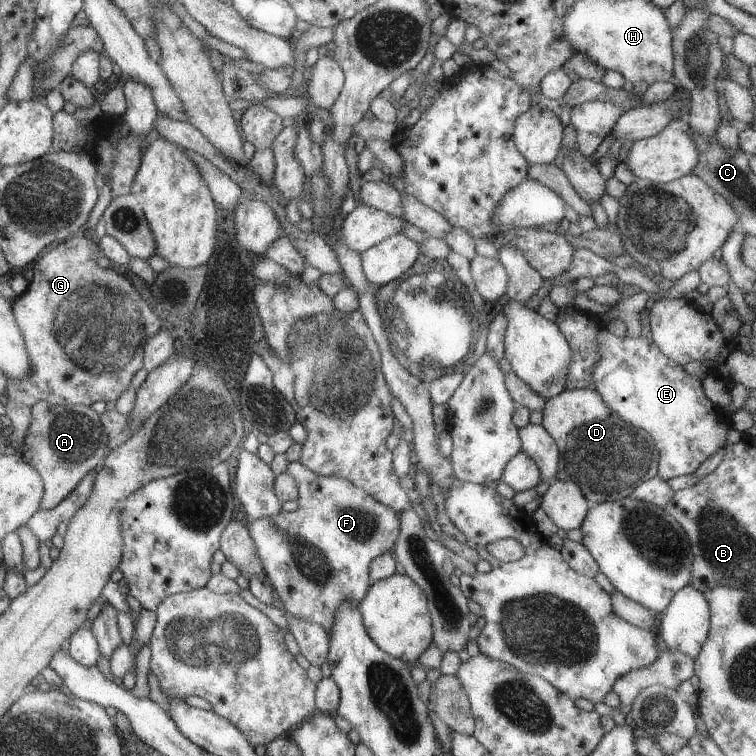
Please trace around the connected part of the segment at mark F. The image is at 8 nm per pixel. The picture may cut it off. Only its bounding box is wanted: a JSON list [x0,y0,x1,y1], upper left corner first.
[247,461,400,636]

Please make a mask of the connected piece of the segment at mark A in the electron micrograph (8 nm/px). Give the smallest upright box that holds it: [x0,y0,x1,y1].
[16,401,110,509]

